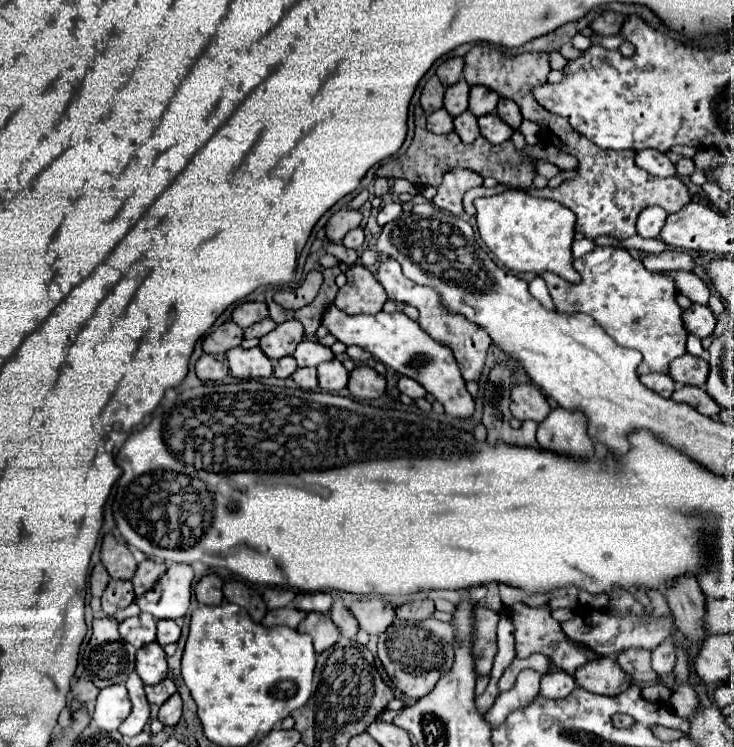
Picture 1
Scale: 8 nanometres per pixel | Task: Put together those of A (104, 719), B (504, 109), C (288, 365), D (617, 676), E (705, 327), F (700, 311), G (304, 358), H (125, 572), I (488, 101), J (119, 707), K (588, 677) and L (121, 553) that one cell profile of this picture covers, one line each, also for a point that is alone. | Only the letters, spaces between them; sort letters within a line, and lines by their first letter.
A J
B
C
D K
E F
G
H L
I

